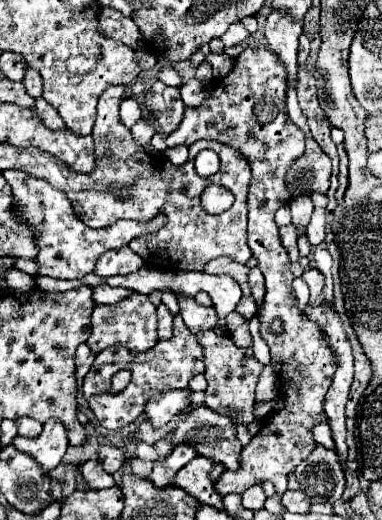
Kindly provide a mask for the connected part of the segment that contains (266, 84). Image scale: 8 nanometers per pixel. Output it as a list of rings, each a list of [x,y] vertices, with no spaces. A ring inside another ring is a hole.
[[[246,49],[238,55],[238,59],[234,59],[234,69],[228,73],[228,77],[216,81],[216,85],[212,87],[214,95],[198,109],[186,109],[180,127],[166,139],[168,147],[196,143],[198,139],[216,139],[242,151],[252,165],[252,183],[248,191],[248,243],[266,279],[264,303],[258,307],[256,317],[260,321],[260,335],[270,347],[272,363],[280,363],[280,375],[284,379],[280,393],[284,397],[284,407],[270,413],[268,423],[264,423],[262,431],[252,439],[248,447],[242,449],[240,469],[226,469],[220,475],[216,483],[216,491],[220,495],[242,493],[244,489],[258,485],[260,481],[272,481],[278,495],[286,491],[288,475],[294,473],[294,469],[316,447],[310,431],[316,423],[326,423],[322,403],[326,391],[330,389],[332,375],[338,367],[338,361],[330,351],[322,329],[296,307],[296,295],[292,293],[294,275],[290,273],[290,257],[280,243],[278,225],[274,223],[274,213],[280,207],[288,205],[292,199],[292,193],[288,191],[284,181],[286,171],[304,151],[304,133],[286,115],[286,87],[286,67],[272,49]],[[276,317],[284,321],[284,335],[272,335],[268,329],[268,325]]]

